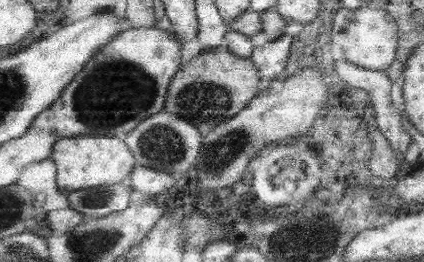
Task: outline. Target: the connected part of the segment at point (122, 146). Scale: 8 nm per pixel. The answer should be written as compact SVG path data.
M83 135L62 139L53 159L58 165L58 185L64 193L127 182L138 166L134 151L123 136Z

